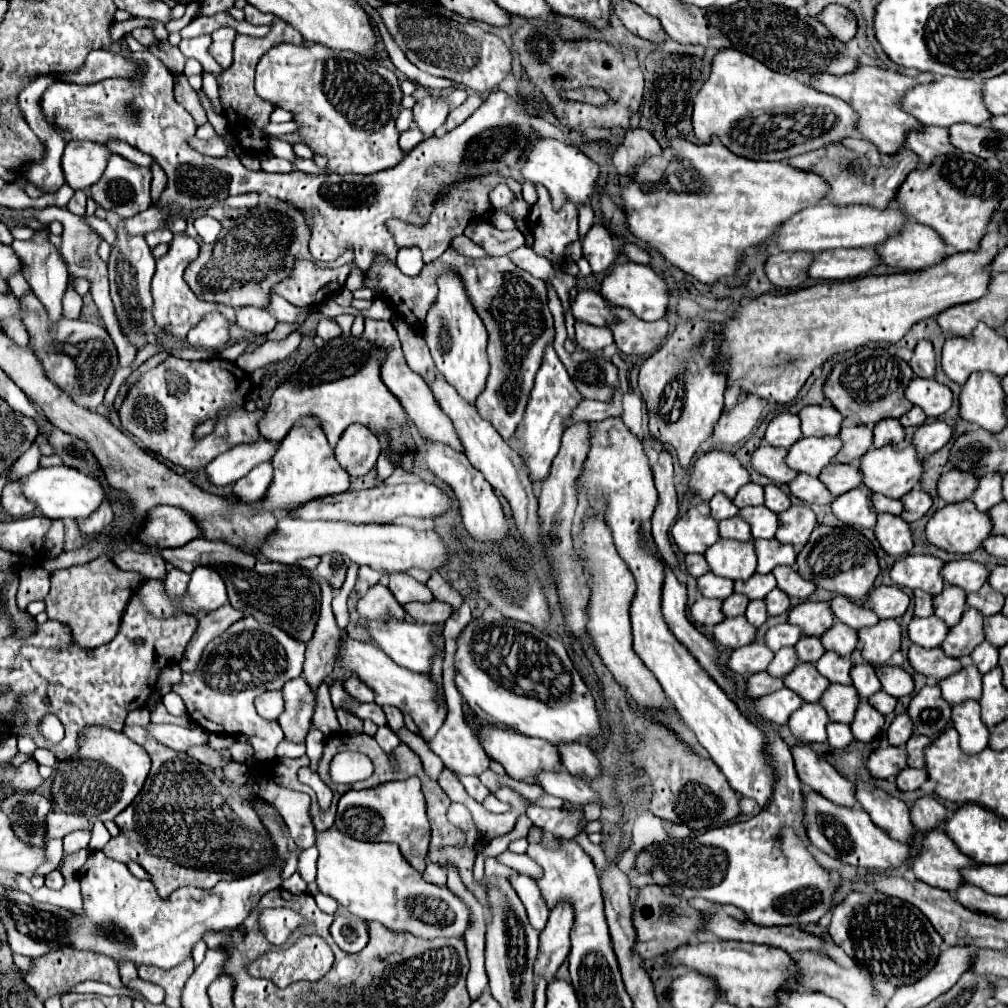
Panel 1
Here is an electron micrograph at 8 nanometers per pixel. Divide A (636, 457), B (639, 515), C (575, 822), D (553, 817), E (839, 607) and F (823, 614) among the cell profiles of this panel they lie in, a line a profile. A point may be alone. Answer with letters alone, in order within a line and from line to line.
A B
C D
E
F

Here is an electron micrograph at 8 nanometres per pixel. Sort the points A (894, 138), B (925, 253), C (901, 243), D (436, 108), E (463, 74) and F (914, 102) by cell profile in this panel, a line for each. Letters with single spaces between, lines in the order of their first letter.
A
B C
D
E
F

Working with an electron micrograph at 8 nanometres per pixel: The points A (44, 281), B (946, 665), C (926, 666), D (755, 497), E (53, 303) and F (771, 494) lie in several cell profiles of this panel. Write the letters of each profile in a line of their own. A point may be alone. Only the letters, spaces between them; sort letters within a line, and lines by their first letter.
A E
B C
D
F

